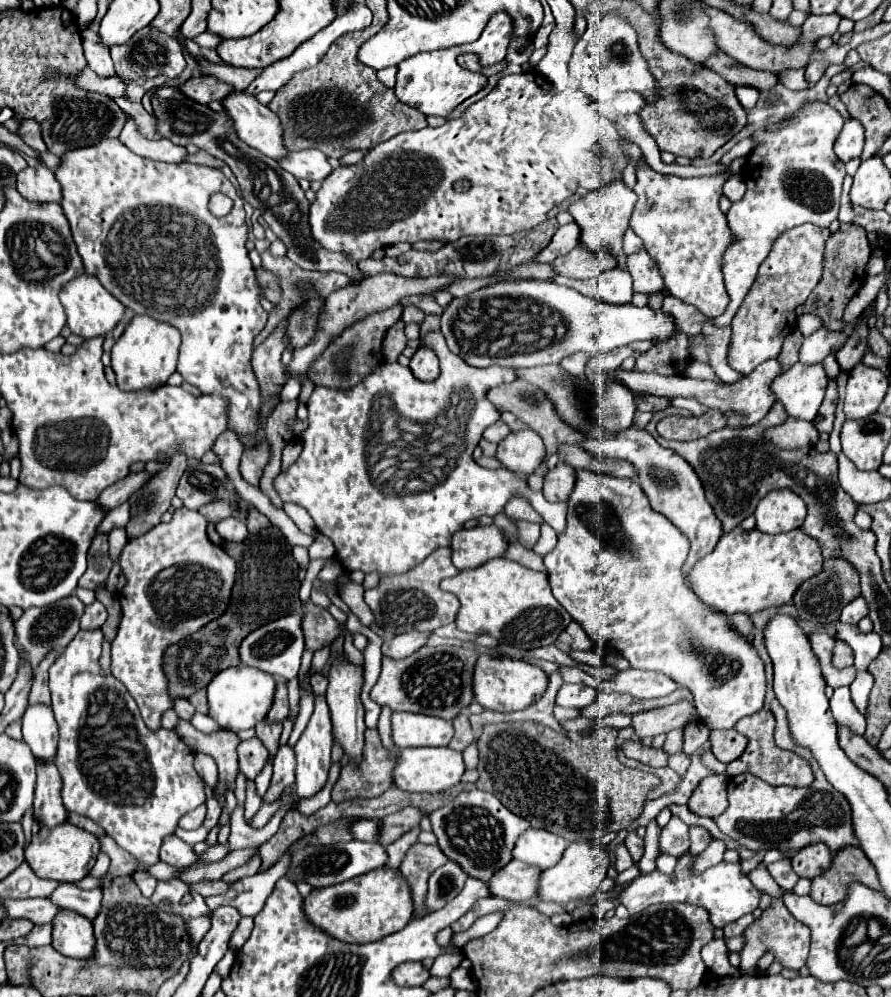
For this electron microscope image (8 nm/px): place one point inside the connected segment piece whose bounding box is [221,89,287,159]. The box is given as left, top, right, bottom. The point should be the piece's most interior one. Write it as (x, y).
(255, 123)

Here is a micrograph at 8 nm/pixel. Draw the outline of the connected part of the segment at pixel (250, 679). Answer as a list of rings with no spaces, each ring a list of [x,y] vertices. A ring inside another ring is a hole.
[[[233,667],[221,671],[207,687],[207,699],[209,699],[209,715],[221,725],[229,727],[233,731],[255,727],[259,721],[263,721],[273,705],[277,681],[273,675],[267,675],[265,671],[253,669],[253,667]]]

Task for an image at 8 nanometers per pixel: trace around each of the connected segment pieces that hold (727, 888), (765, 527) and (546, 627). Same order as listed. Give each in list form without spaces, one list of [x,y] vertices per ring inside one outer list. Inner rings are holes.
[[[689,851],[683,855],[673,871],[673,875],[663,875],[661,871],[653,871],[651,875],[639,875],[629,883],[621,893],[617,893],[617,903],[627,907],[631,915],[647,909],[649,905],[655,903],[689,903],[689,905],[701,905],[703,909],[709,911],[709,921],[715,927],[725,927],[727,923],[739,919],[741,915],[753,913],[759,907],[761,893],[751,885],[749,877],[741,871],[741,863],[727,863],[721,861],[715,867],[705,869],[703,873],[693,871],[693,859],[695,851]]]
[[[789,489],[769,491],[755,509],[757,529],[771,535],[801,527],[805,515],[807,509],[803,499]]]
[[[505,557],[493,559],[477,569],[461,571],[451,579],[443,579],[441,589],[455,593],[461,601],[459,619],[455,619],[457,629],[473,635],[487,631],[499,643],[509,643],[523,651],[555,643],[559,633],[571,623],[571,615],[551,595],[547,575]]]

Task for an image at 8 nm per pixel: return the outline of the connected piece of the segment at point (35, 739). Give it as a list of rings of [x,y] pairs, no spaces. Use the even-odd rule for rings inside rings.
[[[27,707],[23,715],[23,739],[41,763],[53,763],[57,753],[57,723],[51,707]]]

